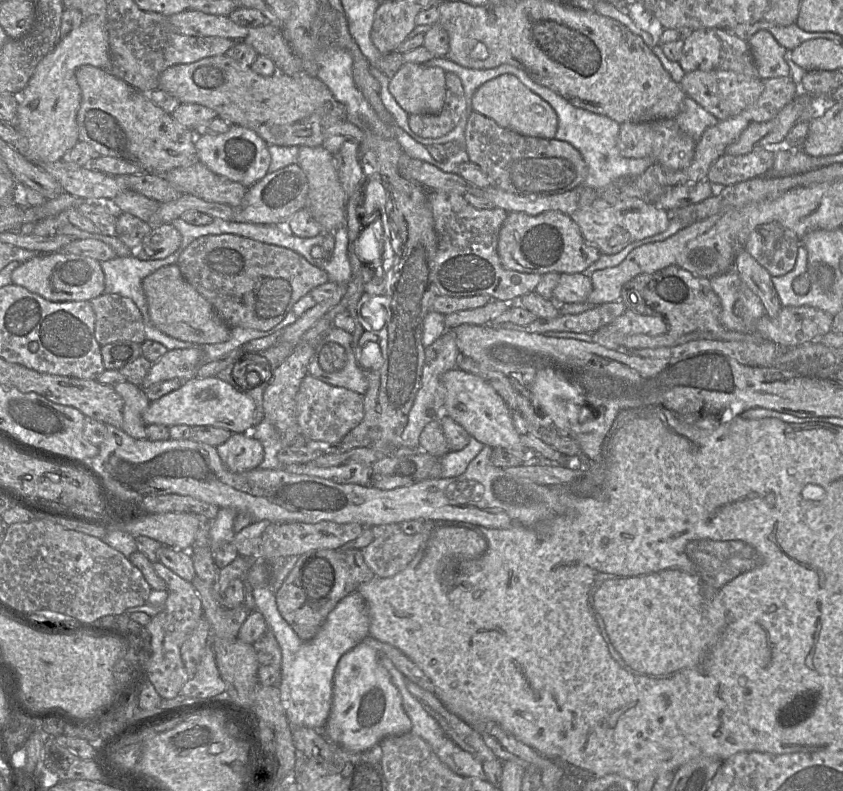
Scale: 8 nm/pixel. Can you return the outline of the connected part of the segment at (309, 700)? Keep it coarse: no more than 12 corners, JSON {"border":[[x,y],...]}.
{"border":[[269,586],[256,610],[282,652],[280,694],[291,727],[322,731],[336,666],[369,636],[355,591],[304,641]]}

